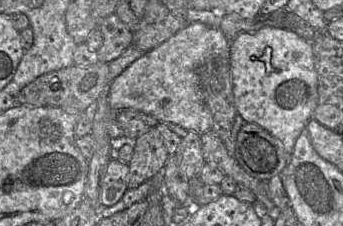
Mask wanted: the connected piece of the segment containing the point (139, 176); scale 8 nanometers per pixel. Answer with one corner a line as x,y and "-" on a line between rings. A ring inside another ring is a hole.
156,127
138,137
133,145
134,152
128,176
128,188
131,189
157,178
168,158
163,138

